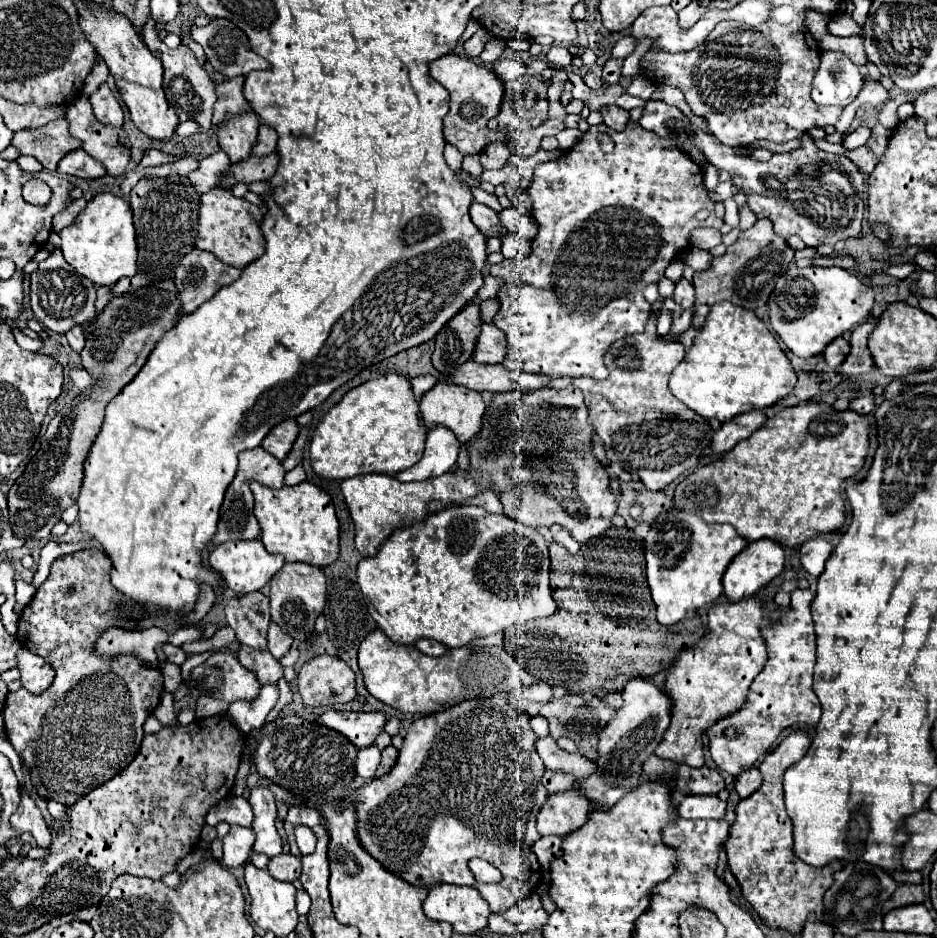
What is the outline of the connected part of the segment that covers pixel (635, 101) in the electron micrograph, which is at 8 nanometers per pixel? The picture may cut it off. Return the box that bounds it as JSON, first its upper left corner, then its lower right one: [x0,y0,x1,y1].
[616,93,644,109]

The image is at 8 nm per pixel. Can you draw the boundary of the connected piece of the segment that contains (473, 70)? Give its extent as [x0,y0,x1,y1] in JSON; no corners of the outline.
[430,53,508,155]

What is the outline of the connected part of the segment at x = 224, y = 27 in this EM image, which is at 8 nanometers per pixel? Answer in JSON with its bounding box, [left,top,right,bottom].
[192,19,270,77]

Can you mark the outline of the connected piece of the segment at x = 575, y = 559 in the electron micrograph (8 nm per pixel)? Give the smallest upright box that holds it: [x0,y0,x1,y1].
[504,527,704,697]

